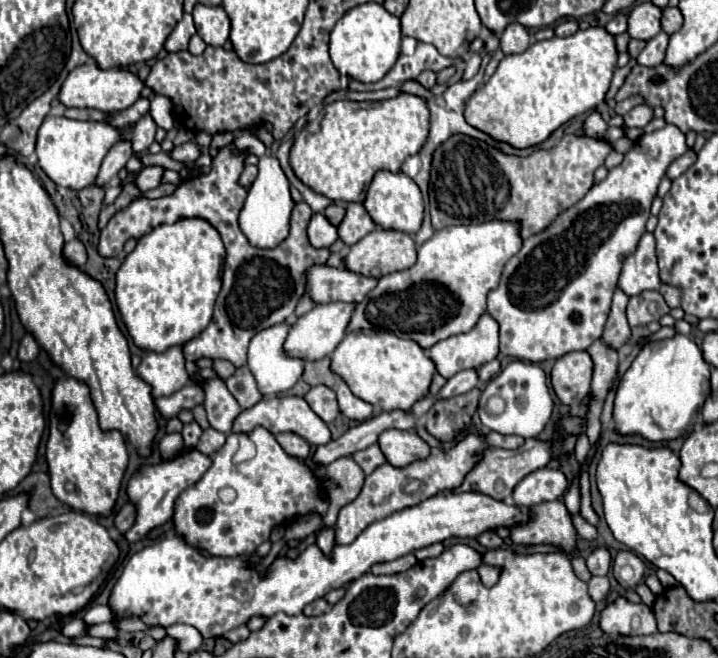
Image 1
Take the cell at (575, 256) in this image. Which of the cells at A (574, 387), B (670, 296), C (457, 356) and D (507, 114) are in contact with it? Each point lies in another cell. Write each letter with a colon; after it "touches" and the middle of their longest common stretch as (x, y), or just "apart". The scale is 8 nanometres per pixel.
A: touches (570, 351)
B: apart
C: touches (498, 329)
D: apart

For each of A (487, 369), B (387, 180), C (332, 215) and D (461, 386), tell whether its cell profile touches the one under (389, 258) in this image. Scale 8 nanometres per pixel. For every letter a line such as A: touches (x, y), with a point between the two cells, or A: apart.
A: apart
B: touches (396, 229)
C: apart
D: apart

